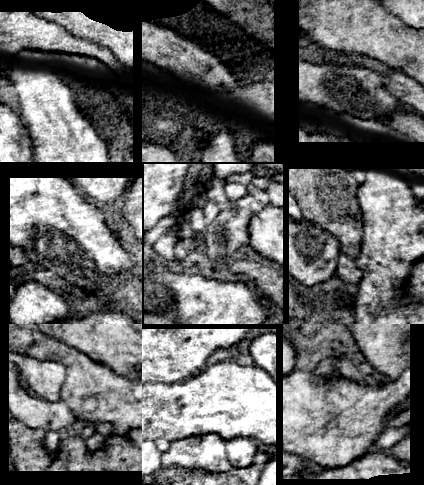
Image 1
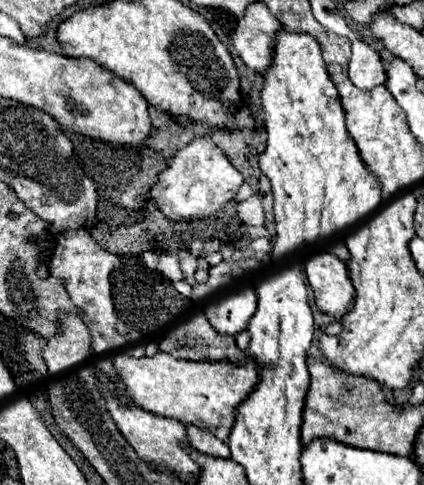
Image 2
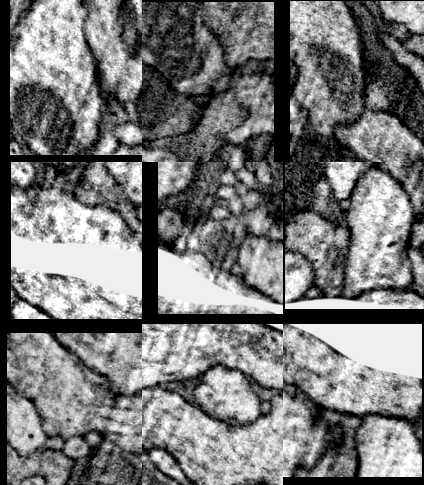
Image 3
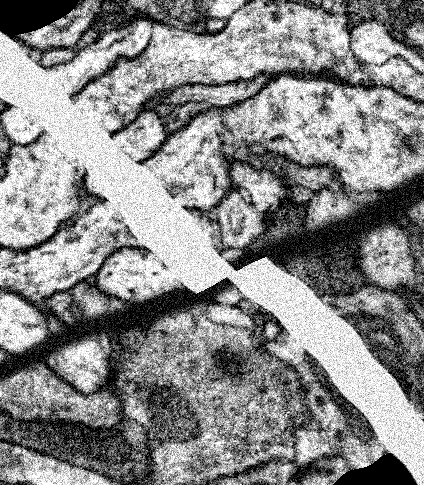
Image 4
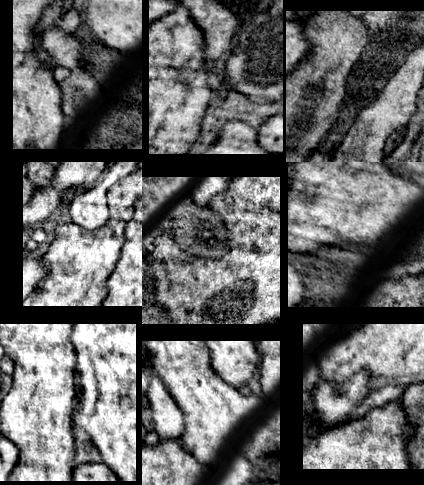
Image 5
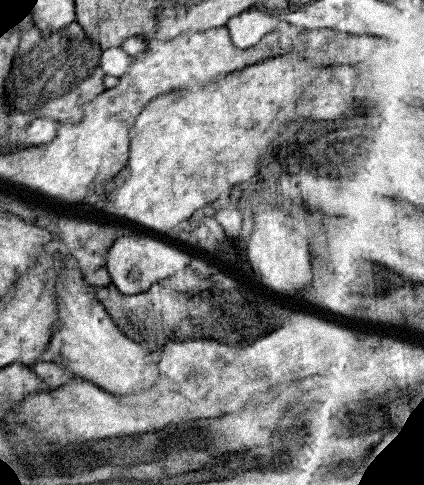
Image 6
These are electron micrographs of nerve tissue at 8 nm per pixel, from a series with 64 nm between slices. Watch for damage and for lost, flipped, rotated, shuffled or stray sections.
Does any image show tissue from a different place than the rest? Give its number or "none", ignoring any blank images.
none

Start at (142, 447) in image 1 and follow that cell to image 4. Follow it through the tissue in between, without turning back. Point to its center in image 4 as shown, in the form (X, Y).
(226, 4)

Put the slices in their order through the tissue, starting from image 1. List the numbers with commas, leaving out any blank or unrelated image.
1, 6, 2, 3, 5, 4

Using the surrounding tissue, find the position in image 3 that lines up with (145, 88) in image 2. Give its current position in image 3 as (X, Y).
(92, 94)

